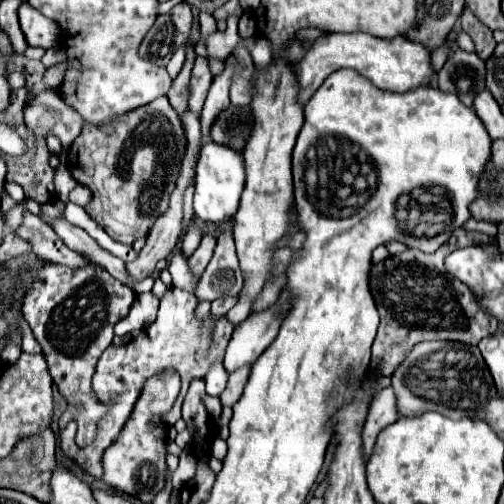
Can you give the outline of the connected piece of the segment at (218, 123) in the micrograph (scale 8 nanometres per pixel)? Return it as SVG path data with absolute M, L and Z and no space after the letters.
M229 105L223 109L217 119L211 125L211 141L219 145L233 147L233 151L243 153L243 147L247 145L247 139L251 135L251 107L235 107Z

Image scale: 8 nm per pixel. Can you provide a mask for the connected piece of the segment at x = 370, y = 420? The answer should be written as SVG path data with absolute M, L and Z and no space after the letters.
M391 387L379 391L373 401L371 401L371 407L369 407L369 413L367 413L367 419L363 423L363 433L361 433L361 439L363 439L363 457L365 461L369 461L369 455L373 453L373 447L375 447L375 439L377 435L391 423L395 423L399 419L399 413L395 409L395 393Z

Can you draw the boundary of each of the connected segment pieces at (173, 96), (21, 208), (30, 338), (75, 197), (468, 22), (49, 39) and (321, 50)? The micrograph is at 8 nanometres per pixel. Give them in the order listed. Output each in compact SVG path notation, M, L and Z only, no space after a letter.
M187 43L187 59L185 59L183 69L179 71L179 75L173 79L173 85L167 93L169 103L175 107L175 111L185 111L187 109L187 85L189 85L189 77L191 77L193 59L195 59L195 51L193 51L191 43Z
M19 201L9 213L6 215L6 220L9 224L9 231L11 233L15 233L19 227L21 227L21 221L23 221L23 215L27 213L27 207L25 207L25 203L23 201Z
M23 316L20 317L19 327L22 331L22 350L27 353L41 353L41 346L35 340L30 326Z
M77 185L77 187L69 193L69 201L85 207L85 205L91 201L91 191L87 191L87 187L83 187L83 185Z
M467 7L461 13L461 27L463 27L465 33L471 35L473 43L475 43L475 53L481 59L487 59L497 45L495 39L493 39L493 31L487 25L479 23L479 19L475 19L475 15Z
M23 3L19 7L19 23L31 47L49 49L59 43L61 27L53 19L47 19L45 15L41 15L41 11L31 7L29 3Z
M327 33L315 39L305 49L303 59L293 65L293 73L297 75L297 83L299 83L297 103L305 105L311 99L311 95L319 89L319 85L327 79L327 75L343 67L355 69L359 75L363 75L379 89L397 91L397 93L409 91L419 85L427 85L433 75L429 51L423 45L411 43L405 37L379 39L367 33Z

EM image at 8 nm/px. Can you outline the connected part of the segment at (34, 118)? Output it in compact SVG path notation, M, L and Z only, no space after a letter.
M43 89L33 95L25 107L25 123L35 135L45 137L53 131L63 145L71 145L85 125L81 115L67 107L67 103L63 103L63 99L51 89Z

